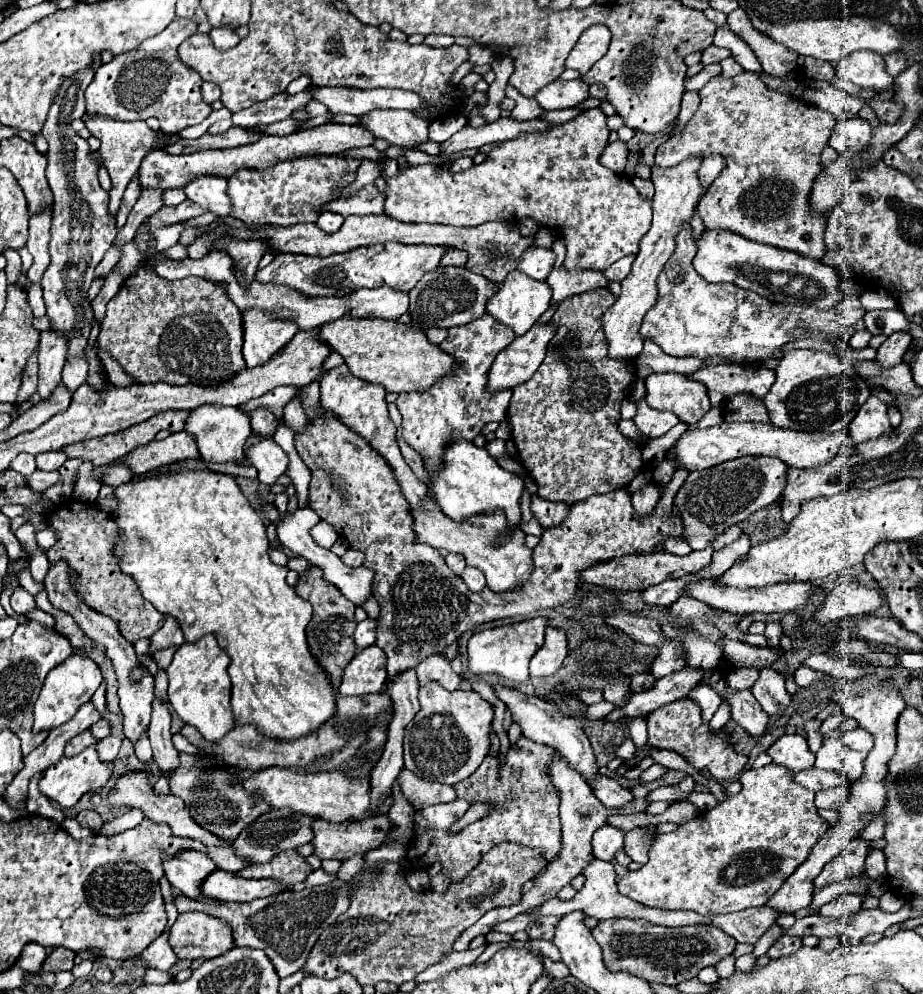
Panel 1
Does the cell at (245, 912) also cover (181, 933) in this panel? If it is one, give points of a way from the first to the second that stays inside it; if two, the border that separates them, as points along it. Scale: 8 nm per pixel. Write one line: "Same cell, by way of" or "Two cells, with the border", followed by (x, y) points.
Two cells, with the border (180, 913), (204, 912), (208, 915), (211, 915), (212, 917), (217, 917), (221, 920), (227, 921), (229, 923), (229, 926), (232, 928), (235, 946)

